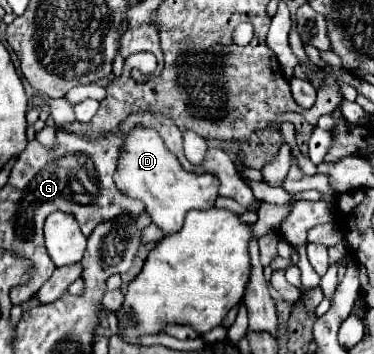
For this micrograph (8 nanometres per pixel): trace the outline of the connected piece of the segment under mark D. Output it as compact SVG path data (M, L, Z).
M137 127L129 133L115 173L115 185L129 197L141 199L145 203L151 221L159 225L165 235L181 229L187 211L191 209L211 209L218 197L219 181L214 175L195 175L185 171L177 157L163 145L163 139L153 129Z

